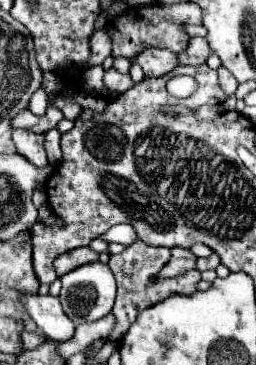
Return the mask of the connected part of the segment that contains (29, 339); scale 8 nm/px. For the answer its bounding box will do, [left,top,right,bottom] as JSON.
[22,331,46,349]

